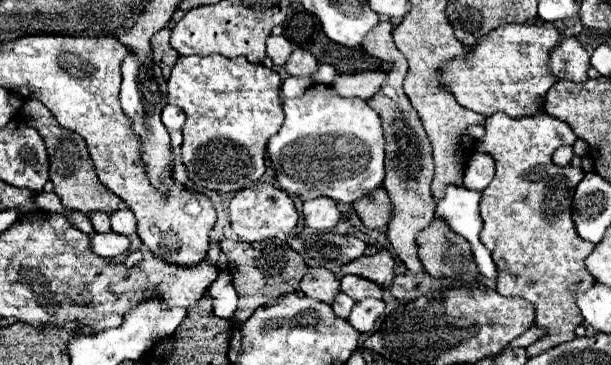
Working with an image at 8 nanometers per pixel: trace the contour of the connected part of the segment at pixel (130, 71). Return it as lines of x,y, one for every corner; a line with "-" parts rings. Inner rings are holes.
129,50
129,56
121,64
121,72
123,72
123,84
121,84
121,94
119,94
121,106
125,114
133,120
133,128
143,140
143,158
145,158
153,186
165,192
167,188
161,184
159,178
167,166
173,166
169,132
161,122
161,110
167,104
167,80
163,78
161,68
147,54
135,52
135,50

